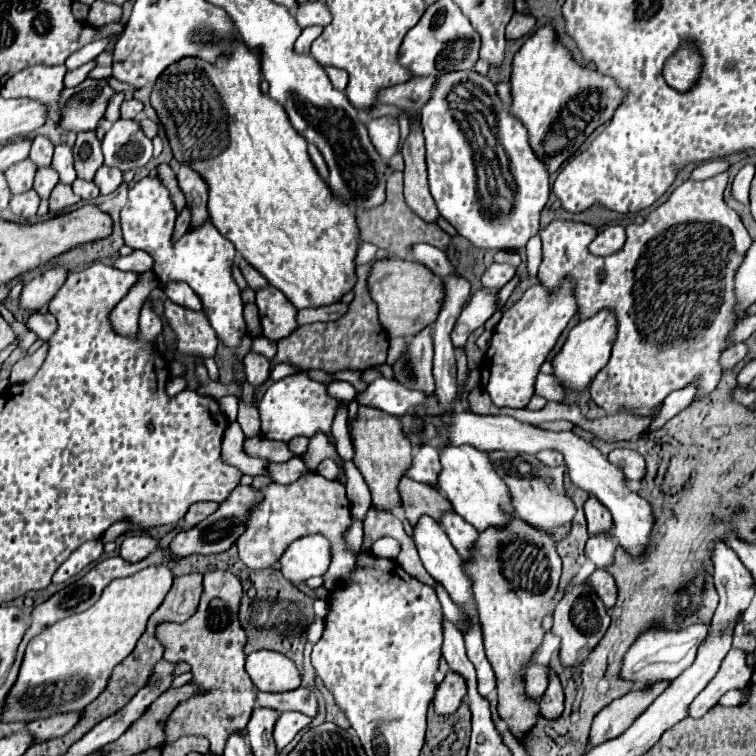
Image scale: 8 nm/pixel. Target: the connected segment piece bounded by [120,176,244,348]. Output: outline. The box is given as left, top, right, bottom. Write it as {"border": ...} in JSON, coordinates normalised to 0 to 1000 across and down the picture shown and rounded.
{"border":[[[193,233],[169,251],[169,270],[159,278],[164,320],[175,328],[196,333],[204,341],[201,360],[212,373],[246,373],[265,392],[270,413],[286,437],[288,450],[304,460],[312,460],[323,444],[323,401],[317,381],[307,368],[312,328],[280,299],[278,291],[272,291],[267,299],[249,302],[243,312],[228,323],[225,312],[230,307],[230,294],[230,267],[209,233]]]}

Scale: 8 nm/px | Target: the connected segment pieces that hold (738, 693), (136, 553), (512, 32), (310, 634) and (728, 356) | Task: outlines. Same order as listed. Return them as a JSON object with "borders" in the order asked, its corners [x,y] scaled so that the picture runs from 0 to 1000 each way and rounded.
{"borders":[[[[971,911],[958,918],[958,921],[952,923],[951,931],[956,934],[975,934],[980,931],[981,925],[983,925],[981,913]]],[[[169,709],[159,722],[159,735],[167,743],[185,743],[209,725],[209,717],[198,709]]],[[[683,16],[669,34],[669,53],[683,53],[683,50],[698,45],[706,37],[706,32],[709,32],[706,21],[690,21]]],[[[418,816],[415,823],[405,832],[405,841],[407,849],[418,852],[425,844],[429,833],[429,821],[425,817]]],[[[979,452],[979,455],[966,458],[966,460],[955,468],[955,487],[958,487],[958,489],[971,487],[976,479],[981,479],[981,476],[987,474],[987,468],[989,468],[987,452]]]]}

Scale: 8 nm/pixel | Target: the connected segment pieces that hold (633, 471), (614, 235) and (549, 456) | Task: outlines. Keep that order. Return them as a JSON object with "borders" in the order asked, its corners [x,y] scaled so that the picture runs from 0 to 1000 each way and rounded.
{"borders":[[[[812,595],[804,601],[804,608],[817,616],[831,635],[849,635],[854,630],[854,611],[839,595]]],[[[804,299],[796,304],[780,323],[780,336],[786,339],[799,339],[799,336],[812,336],[817,333],[828,320],[828,304],[825,299]]],[[[717,595],[709,603],[712,608],[717,608],[717,614],[725,614],[725,616],[738,616],[746,611],[746,603],[738,595]]]]}

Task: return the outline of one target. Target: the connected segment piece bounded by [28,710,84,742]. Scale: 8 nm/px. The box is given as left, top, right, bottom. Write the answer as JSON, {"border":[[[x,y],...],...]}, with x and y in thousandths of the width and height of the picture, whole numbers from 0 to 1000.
{"border":[[[101,939],[101,942],[85,942],[85,944],[69,944],[63,950],[53,950],[37,958],[37,966],[42,968],[42,974],[48,974],[48,981],[53,979],[66,979],[66,976],[79,976],[87,968],[93,968],[103,952],[108,950],[111,939]]]}

